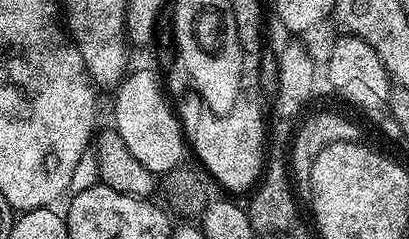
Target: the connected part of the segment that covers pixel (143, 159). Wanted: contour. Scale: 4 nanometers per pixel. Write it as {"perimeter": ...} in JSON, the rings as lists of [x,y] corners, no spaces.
{"perimeter":[[[135,70],[115,87],[116,107],[112,110],[116,117],[114,128],[122,136],[126,148],[130,148],[132,155],[145,168],[150,168],[154,175],[163,176],[185,161],[186,134],[180,131],[180,122],[175,112],[164,99],[159,76],[152,70]]]}

